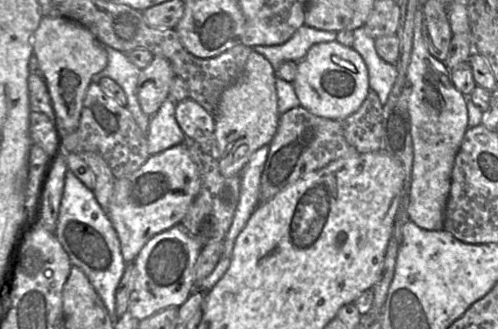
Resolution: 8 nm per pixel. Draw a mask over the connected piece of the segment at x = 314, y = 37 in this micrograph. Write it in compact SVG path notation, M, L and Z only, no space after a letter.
M302 25L282 45L255 46L253 51L265 57L272 65L275 72L284 61L298 62L305 57L314 44L335 41L337 32L318 30L307 25Z

